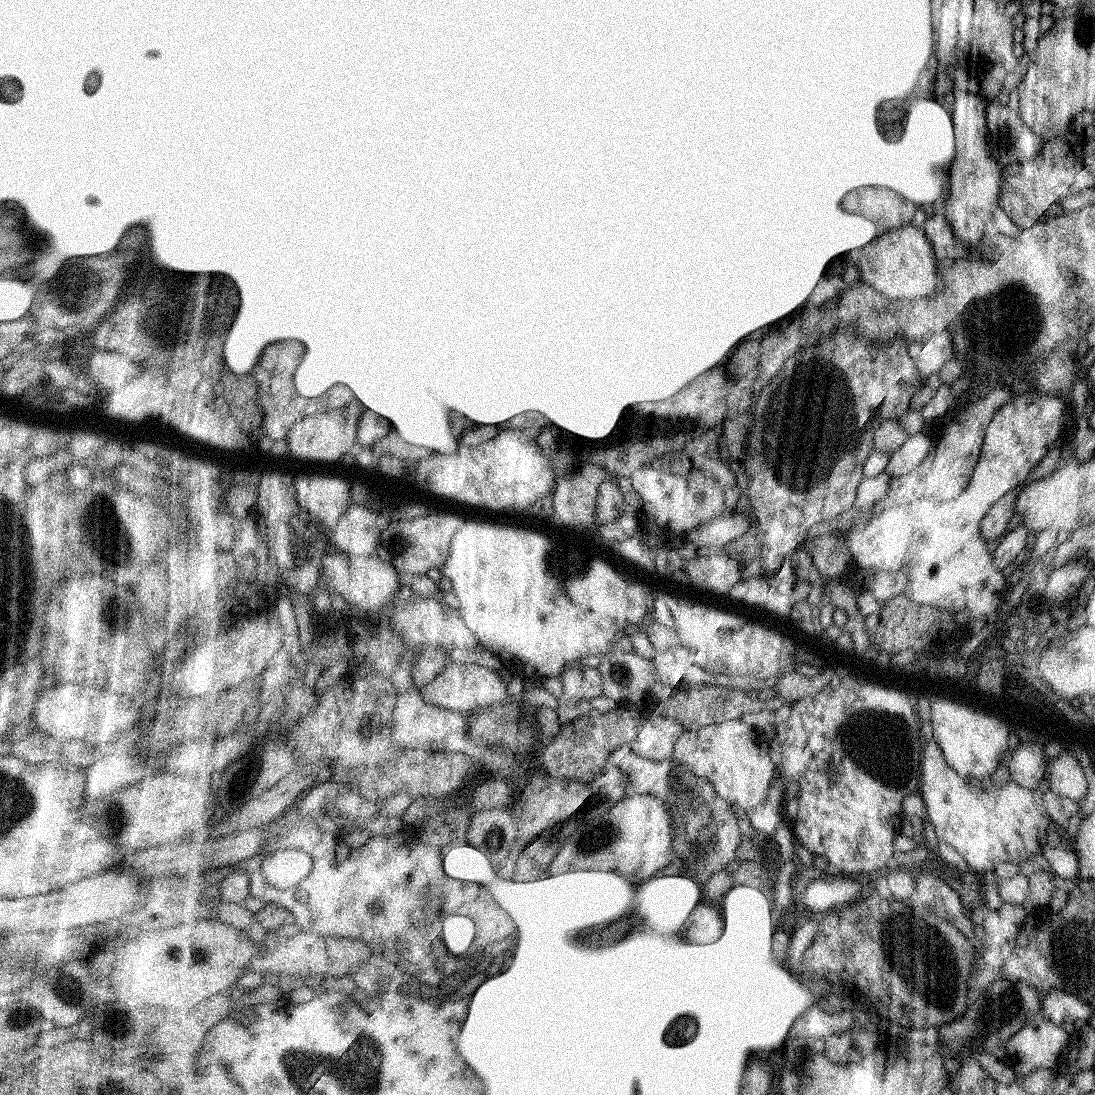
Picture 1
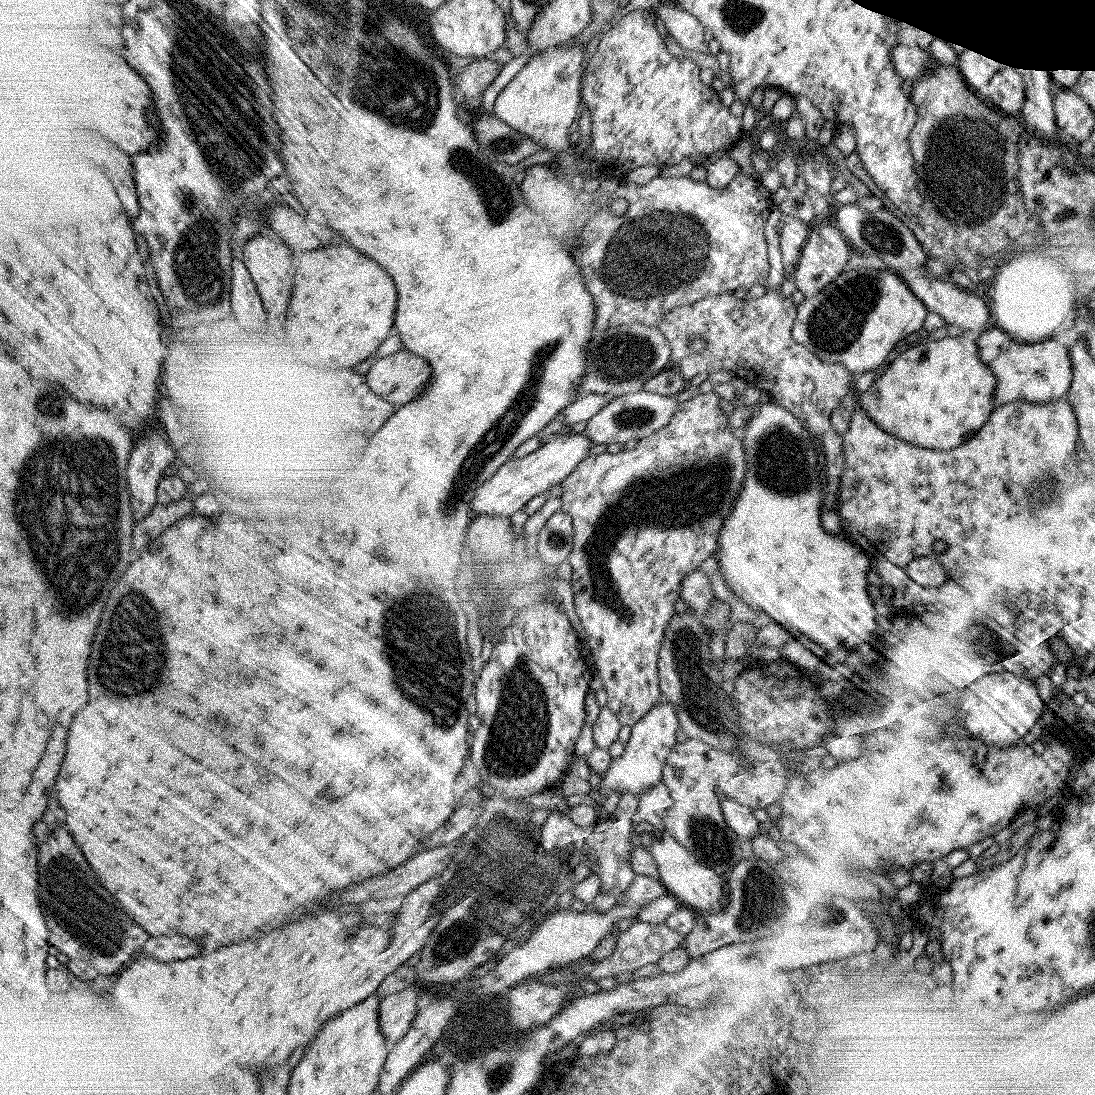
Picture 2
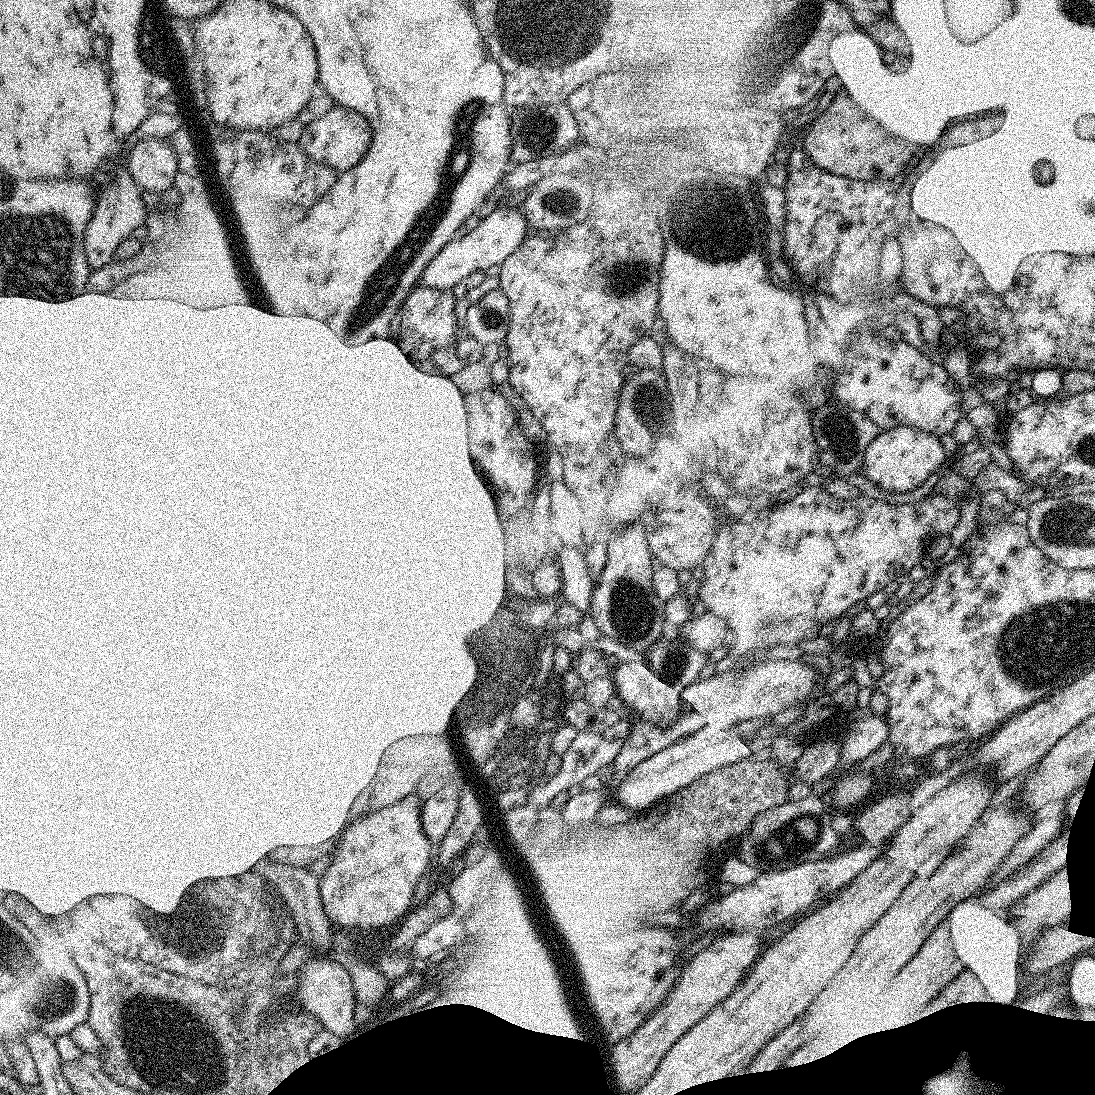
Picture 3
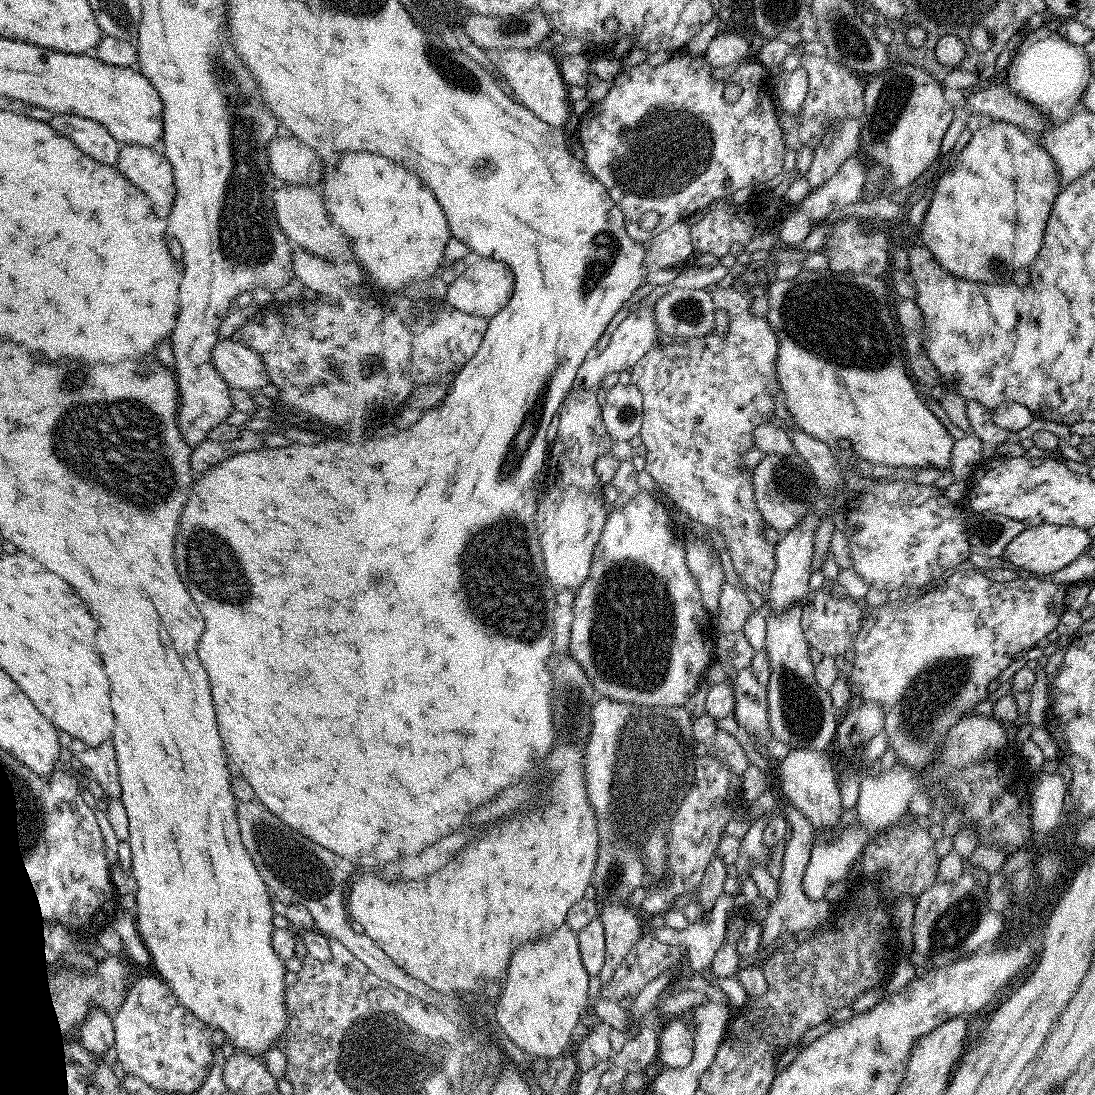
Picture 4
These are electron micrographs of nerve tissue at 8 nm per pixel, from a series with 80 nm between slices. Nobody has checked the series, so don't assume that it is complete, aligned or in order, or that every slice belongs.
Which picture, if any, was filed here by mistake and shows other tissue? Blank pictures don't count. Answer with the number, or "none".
1

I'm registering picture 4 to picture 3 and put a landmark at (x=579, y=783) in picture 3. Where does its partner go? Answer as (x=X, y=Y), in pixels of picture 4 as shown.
(x=758, y=884)

